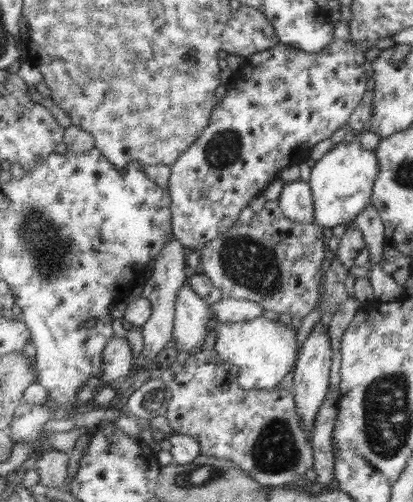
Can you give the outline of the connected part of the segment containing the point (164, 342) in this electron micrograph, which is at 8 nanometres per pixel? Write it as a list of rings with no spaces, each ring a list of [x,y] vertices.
[[[172,237],[168,241],[168,246],[156,258],[151,277],[143,284],[142,296],[151,300],[153,313],[151,319],[141,329],[144,338],[141,362],[150,358],[153,360],[154,356],[158,356],[170,344],[170,340],[173,340],[178,295],[189,278],[186,274],[187,255],[187,249],[176,237]]]

